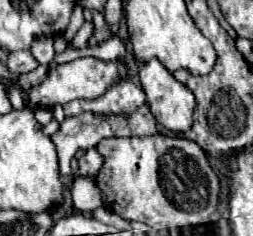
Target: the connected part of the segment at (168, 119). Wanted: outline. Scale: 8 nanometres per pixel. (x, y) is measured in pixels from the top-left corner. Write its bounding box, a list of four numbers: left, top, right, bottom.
[140,58,196,132]

